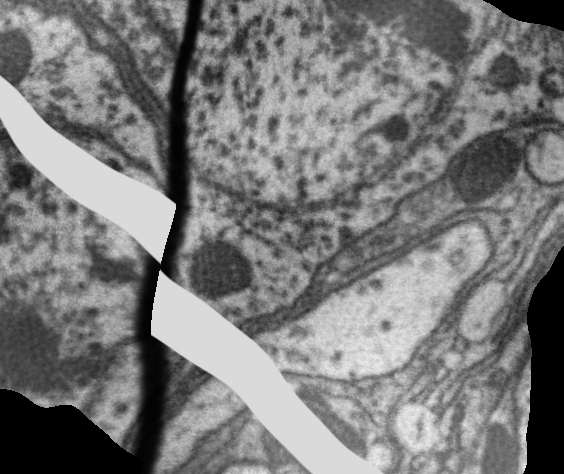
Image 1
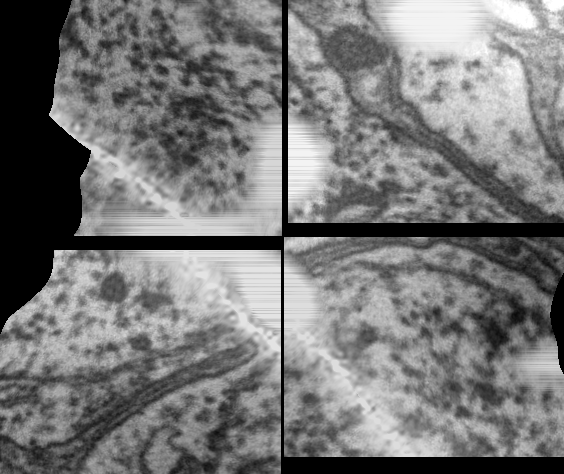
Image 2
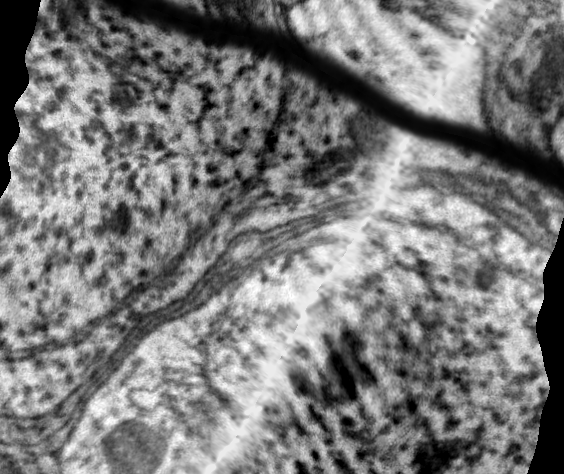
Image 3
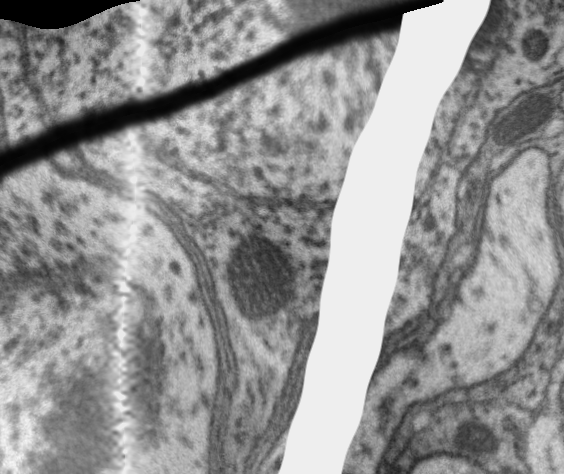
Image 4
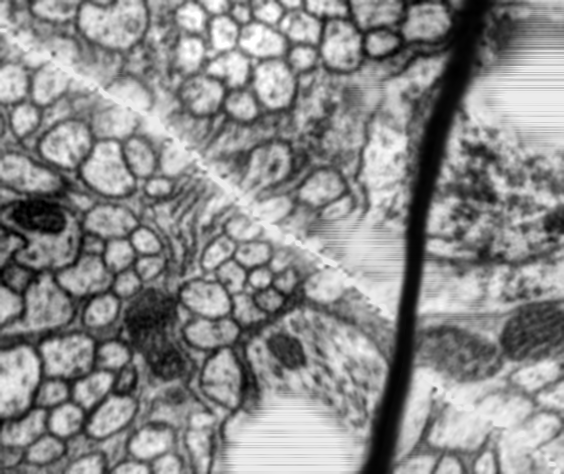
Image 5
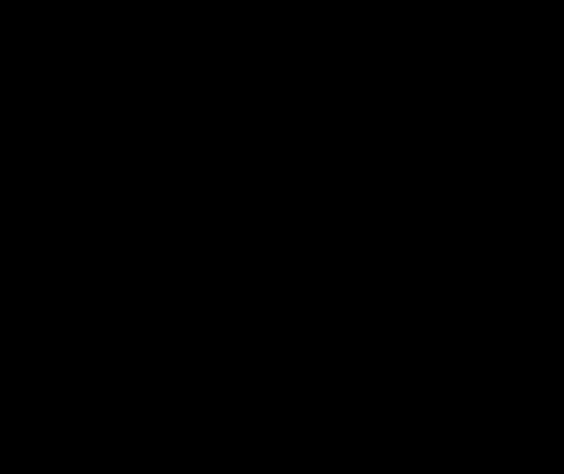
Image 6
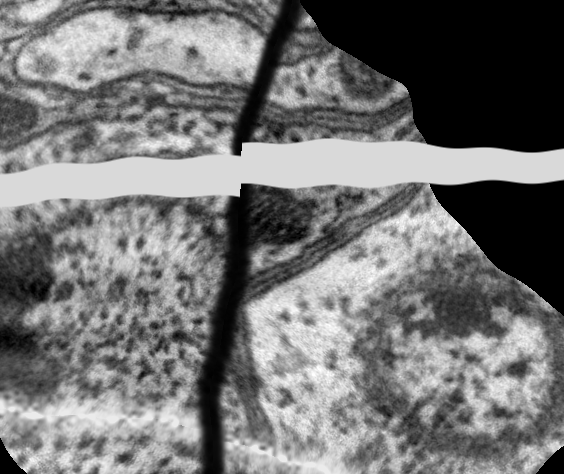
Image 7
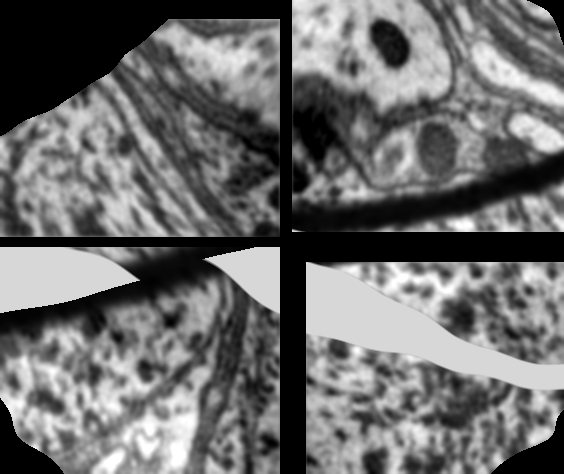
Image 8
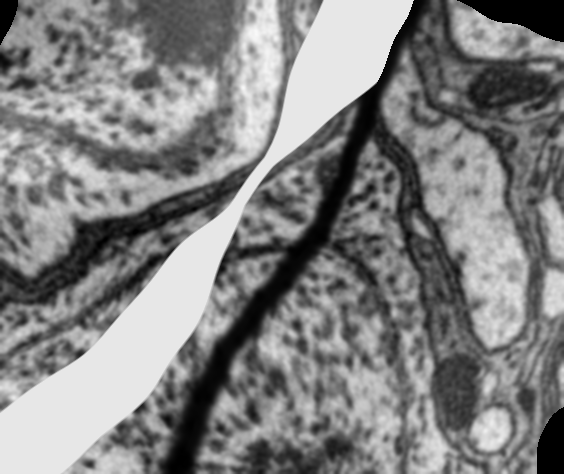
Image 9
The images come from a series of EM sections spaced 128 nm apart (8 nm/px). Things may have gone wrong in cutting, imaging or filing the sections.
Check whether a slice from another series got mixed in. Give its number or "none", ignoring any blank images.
5

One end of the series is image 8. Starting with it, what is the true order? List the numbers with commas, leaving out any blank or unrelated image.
8, 2, 3, 1, 9, 4, 7

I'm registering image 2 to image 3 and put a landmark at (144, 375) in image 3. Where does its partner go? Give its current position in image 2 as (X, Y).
(158, 431)

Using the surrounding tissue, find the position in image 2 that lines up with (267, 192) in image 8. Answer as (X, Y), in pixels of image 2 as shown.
(421, 183)

